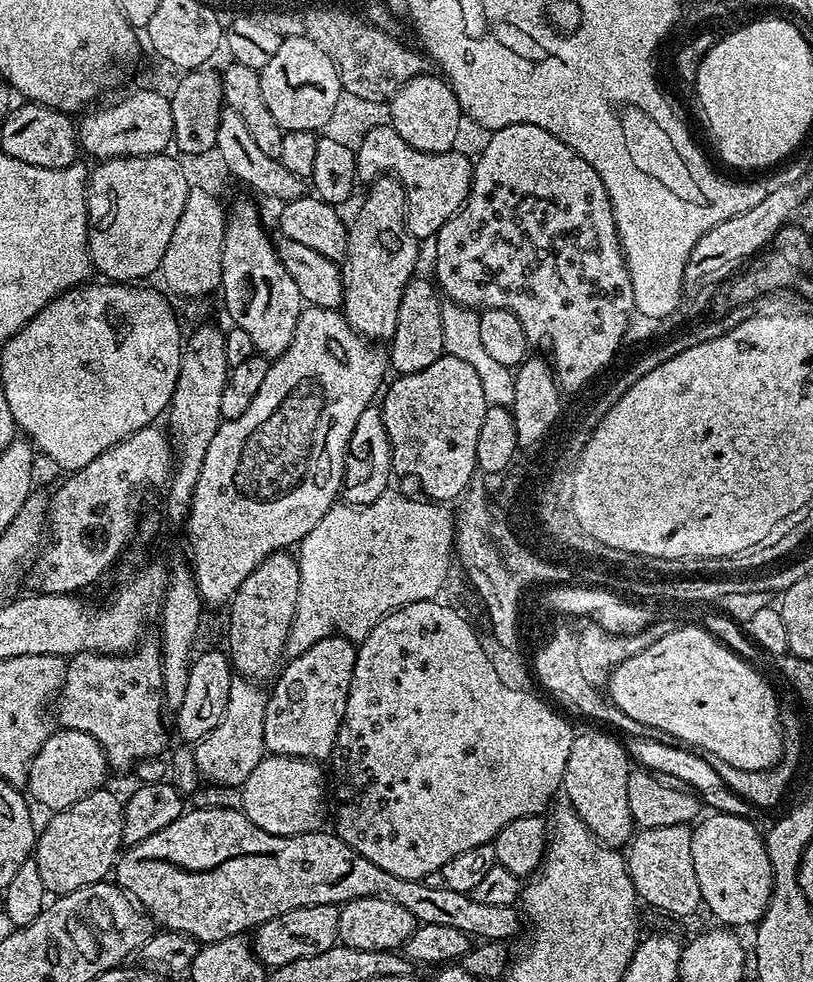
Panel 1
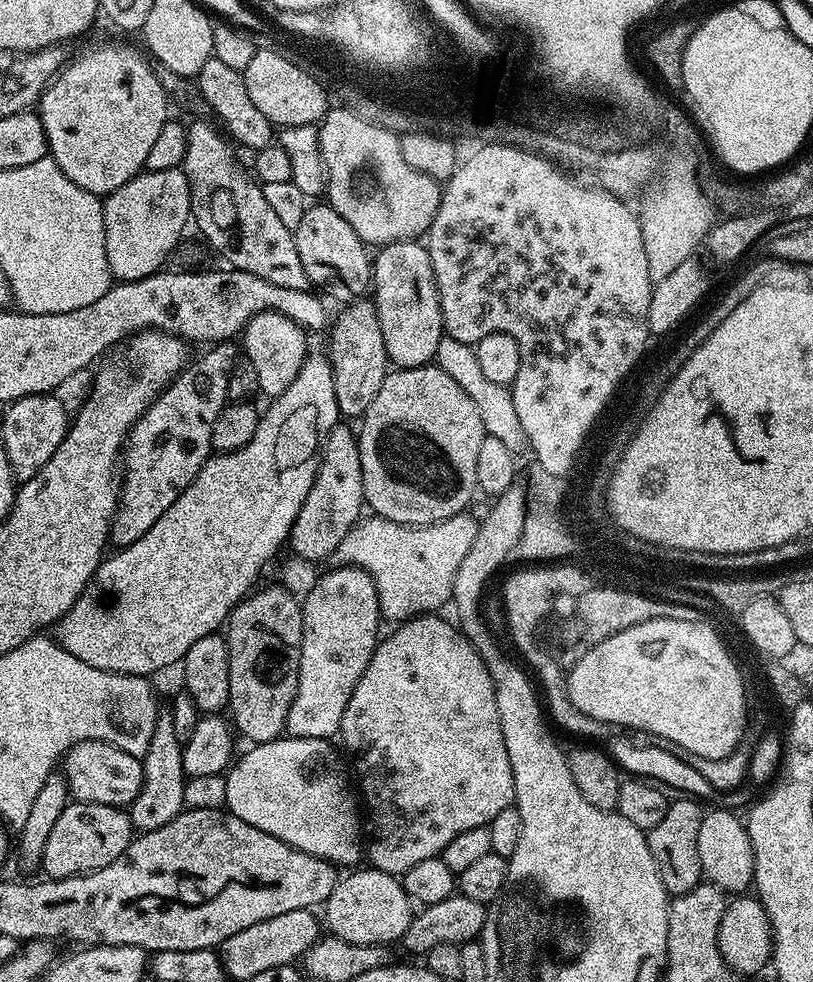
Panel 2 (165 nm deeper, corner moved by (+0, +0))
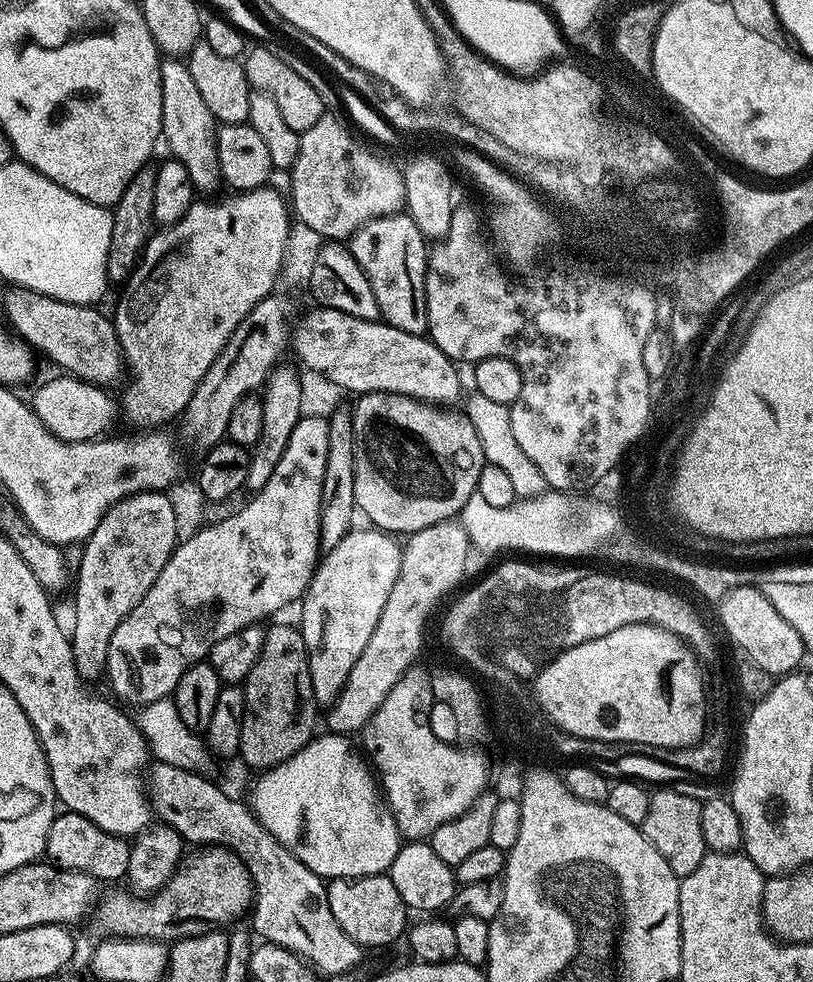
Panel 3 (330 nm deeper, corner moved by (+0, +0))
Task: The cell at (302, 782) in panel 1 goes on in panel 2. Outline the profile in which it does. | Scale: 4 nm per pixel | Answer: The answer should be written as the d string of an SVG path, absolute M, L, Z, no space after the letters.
M285 735L279 740L249 747L249 752L227 769L226 808L233 816L242 818L242 822L278 838L281 844L289 844L303 852L321 856L337 866L356 866L362 860L362 836L360 840L360 824L356 821L358 804L354 796L352 801L348 793L348 780L344 777L345 761L341 753L336 753L330 745L328 740Z

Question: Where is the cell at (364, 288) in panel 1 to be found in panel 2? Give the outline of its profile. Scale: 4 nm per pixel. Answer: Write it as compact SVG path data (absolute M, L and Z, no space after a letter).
M356 298L345 303L332 324L332 356L330 363L334 374L336 397L341 417L363 417L374 402L374 394L382 390L382 382L390 371L386 346L382 342L382 326L378 326L376 305L371 299Z

